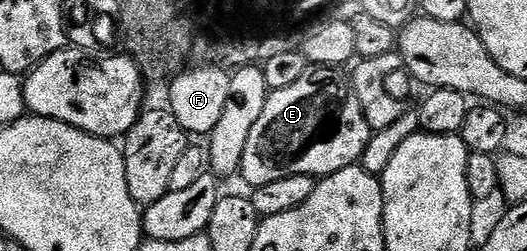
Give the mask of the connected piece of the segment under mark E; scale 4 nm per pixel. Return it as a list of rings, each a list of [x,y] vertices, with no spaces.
[[[315,66],[306,71],[300,81],[288,85],[288,89],[272,91],[266,98],[264,113],[252,125],[252,133],[248,133],[248,146],[244,149],[244,161],[240,179],[250,183],[251,188],[268,185],[268,181],[280,181],[280,177],[296,177],[312,175],[325,177],[345,167],[355,166],[369,145],[372,132],[364,117],[364,109],[360,109],[360,97],[356,97],[353,86],[333,67]]]

